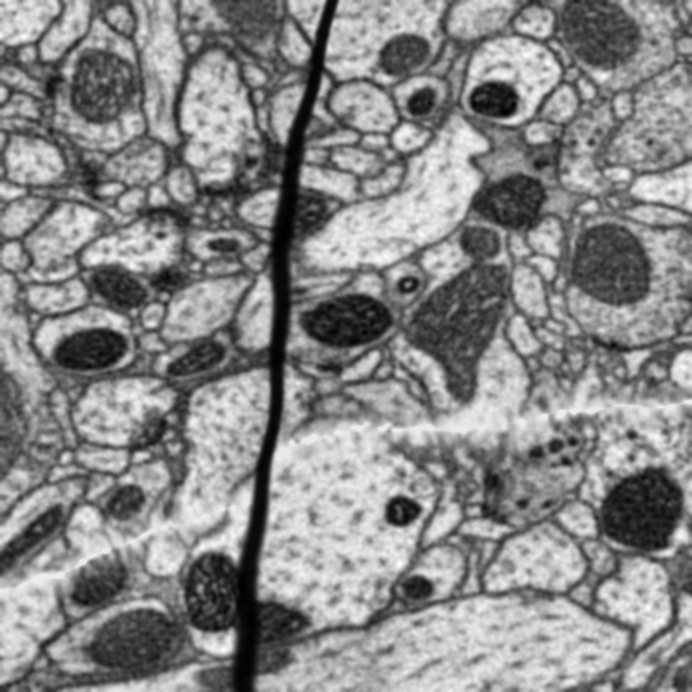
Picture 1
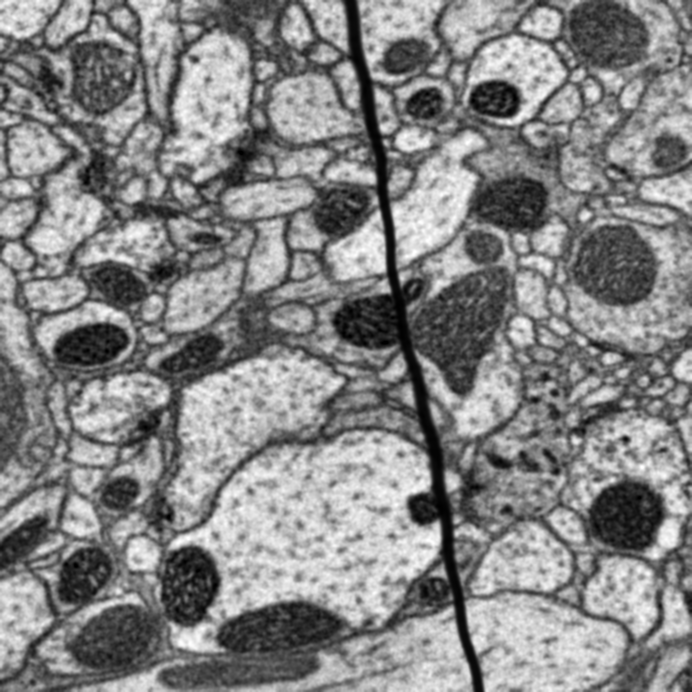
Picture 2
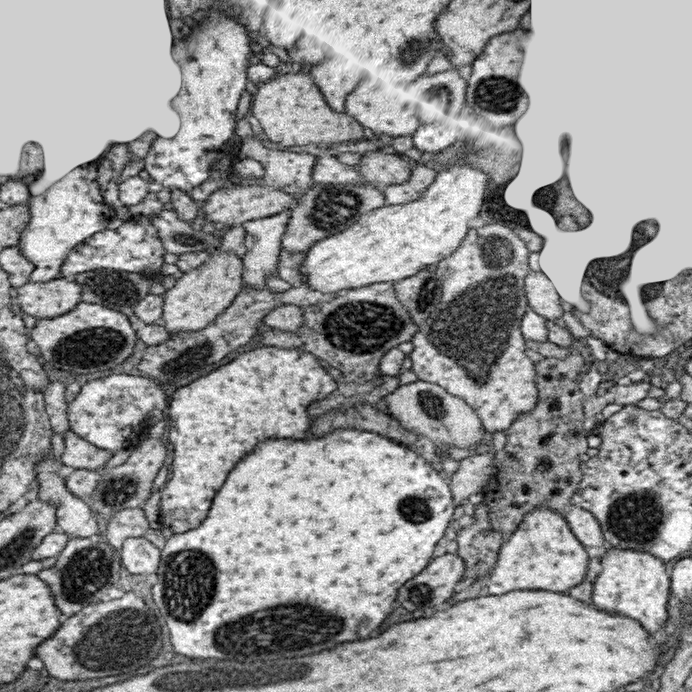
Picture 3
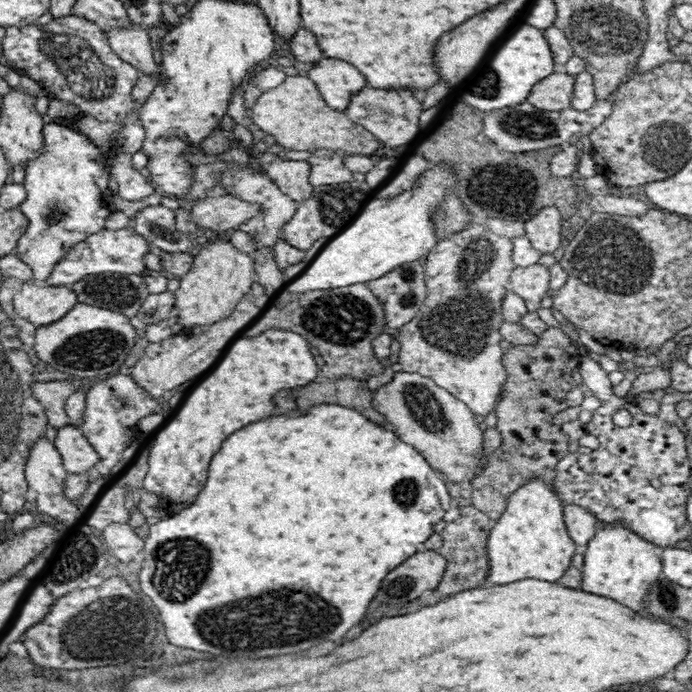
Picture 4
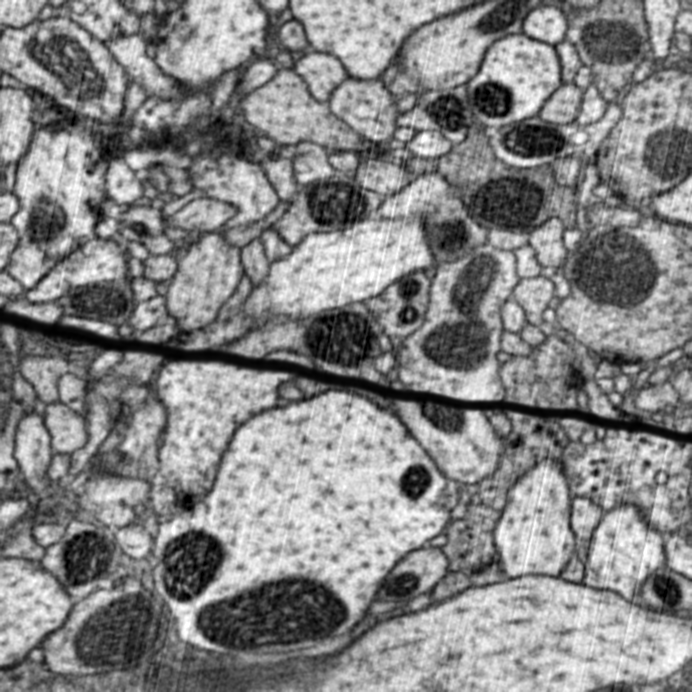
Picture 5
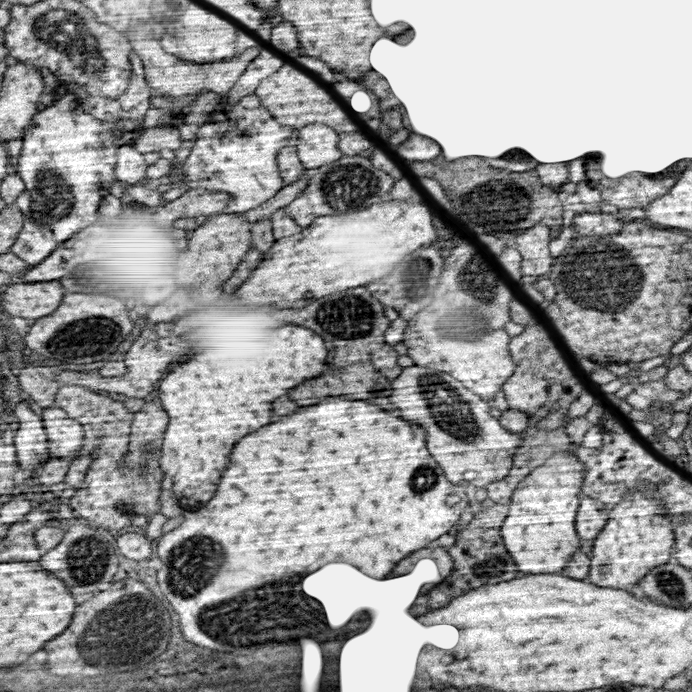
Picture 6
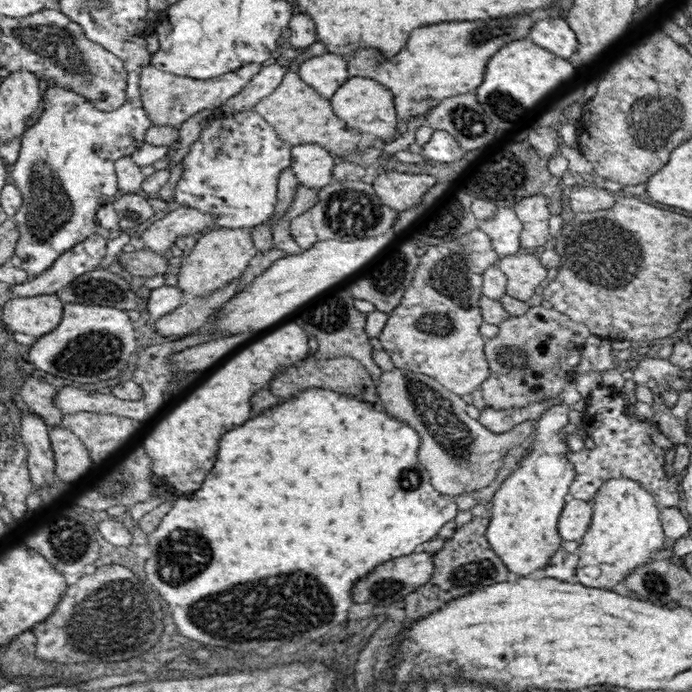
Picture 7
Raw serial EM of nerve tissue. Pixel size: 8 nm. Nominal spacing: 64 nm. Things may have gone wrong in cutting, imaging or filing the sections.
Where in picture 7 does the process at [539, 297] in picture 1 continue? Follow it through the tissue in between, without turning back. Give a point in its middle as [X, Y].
[523, 272]

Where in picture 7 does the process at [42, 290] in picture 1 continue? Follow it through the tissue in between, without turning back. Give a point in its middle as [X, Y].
[34, 317]

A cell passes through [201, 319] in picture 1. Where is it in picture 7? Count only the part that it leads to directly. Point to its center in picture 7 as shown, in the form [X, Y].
[221, 256]

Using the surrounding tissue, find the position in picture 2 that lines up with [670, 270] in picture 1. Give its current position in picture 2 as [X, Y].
[676, 270]

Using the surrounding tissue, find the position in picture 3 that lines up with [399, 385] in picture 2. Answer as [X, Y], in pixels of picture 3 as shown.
[388, 390]

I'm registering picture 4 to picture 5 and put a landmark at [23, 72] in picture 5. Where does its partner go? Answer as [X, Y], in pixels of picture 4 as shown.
[26, 67]

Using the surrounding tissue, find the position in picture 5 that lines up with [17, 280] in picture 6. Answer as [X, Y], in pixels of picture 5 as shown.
[11, 304]

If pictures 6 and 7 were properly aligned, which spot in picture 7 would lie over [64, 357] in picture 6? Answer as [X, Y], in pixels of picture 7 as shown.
[72, 376]

